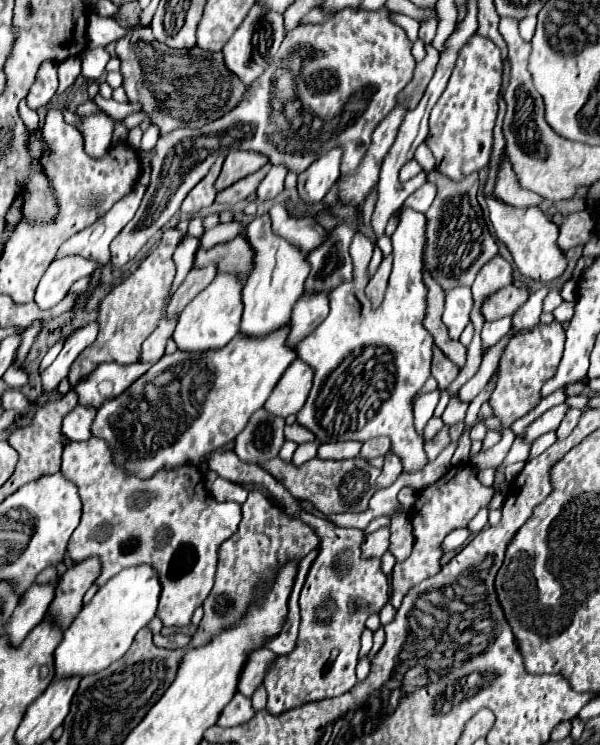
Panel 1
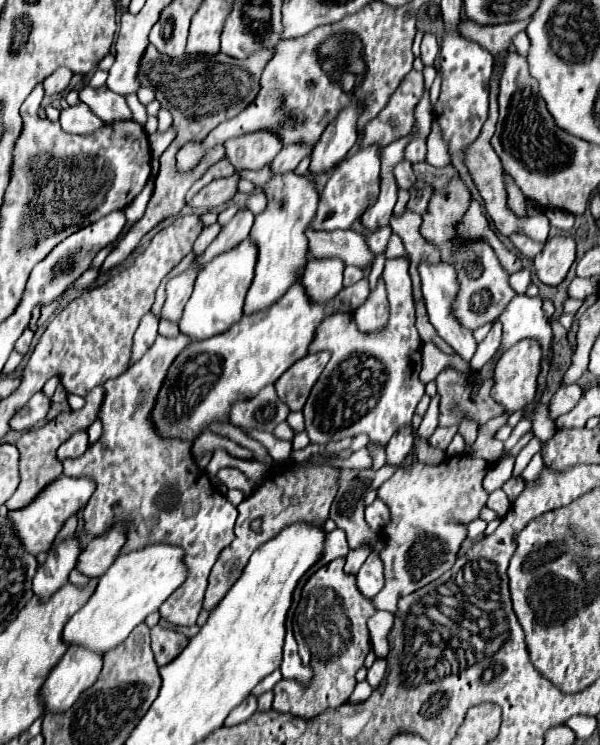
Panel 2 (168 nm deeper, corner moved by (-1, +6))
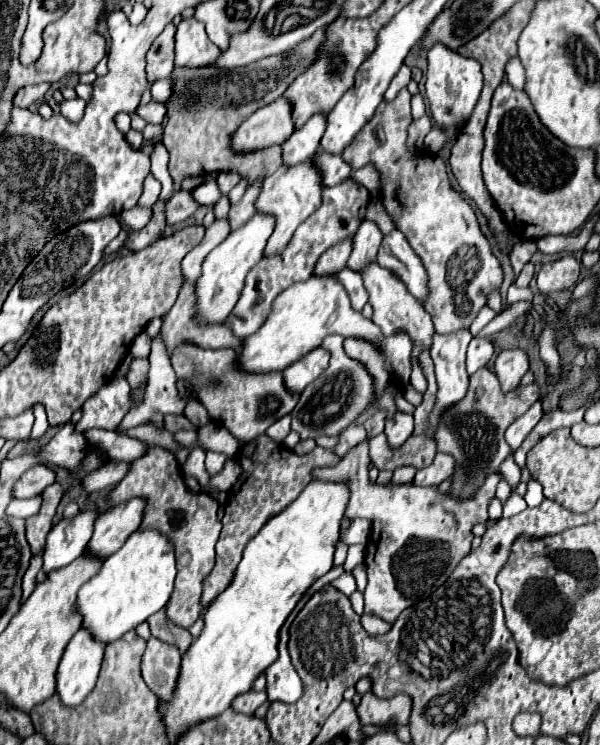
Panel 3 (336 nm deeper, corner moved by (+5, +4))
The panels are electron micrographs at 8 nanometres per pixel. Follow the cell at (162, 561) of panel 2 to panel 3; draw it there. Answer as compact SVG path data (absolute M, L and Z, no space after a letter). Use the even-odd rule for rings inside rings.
M137 530L115 554L105 558L101 570L81 586L77 610L83 616L83 628L105 644L119 640L169 602L175 574L173 544L157 530Z

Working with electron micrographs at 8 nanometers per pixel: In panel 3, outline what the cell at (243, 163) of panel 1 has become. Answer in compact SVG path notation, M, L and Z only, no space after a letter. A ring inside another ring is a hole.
M277 98L249 116L237 128L231 142L237 152L251 152L283 144L293 132L295 126L291 120L291 102L287 98Z

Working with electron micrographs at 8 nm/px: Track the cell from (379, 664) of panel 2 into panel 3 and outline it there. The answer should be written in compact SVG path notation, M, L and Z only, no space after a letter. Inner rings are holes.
M367 692L361 698L361 704L357 706L361 726L379 725L391 720L407 724L411 714L411 702L413 700L407 694L397 694L391 700L379 700L373 696L373 692Z

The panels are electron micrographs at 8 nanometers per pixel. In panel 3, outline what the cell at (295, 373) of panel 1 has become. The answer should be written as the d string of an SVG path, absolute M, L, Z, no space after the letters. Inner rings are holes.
M319 346L315 350L311 350L309 354L305 354L301 360L297 360L295 364L291 364L289 368L283 370L285 376L285 386L289 388L289 392L301 394L301 390L311 384L315 378L321 376L321 372L327 368L329 364L329 352Z

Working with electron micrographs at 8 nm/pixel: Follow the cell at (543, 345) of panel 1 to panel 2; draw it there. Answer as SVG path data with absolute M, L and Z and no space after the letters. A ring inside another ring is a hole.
M525 338L521 342L517 342L511 350L507 350L501 356L501 362L495 368L493 374L493 388L491 394L495 398L495 402L499 402L505 410L521 410L527 404L537 400L537 376L541 370L541 358L543 358L543 348L537 340L533 338Z

